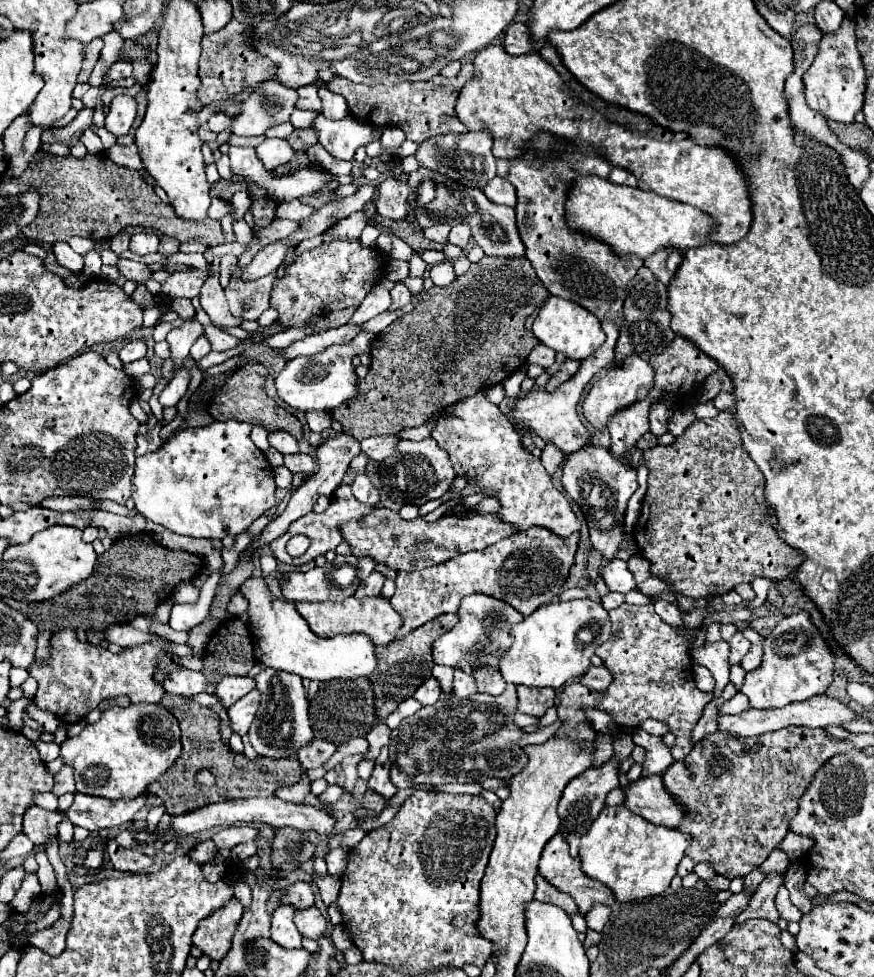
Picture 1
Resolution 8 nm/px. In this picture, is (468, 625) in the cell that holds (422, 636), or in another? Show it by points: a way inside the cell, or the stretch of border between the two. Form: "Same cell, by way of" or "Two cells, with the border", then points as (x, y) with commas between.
Two cells, with the border (436, 664), (431, 653), (433, 641), (455, 627), (459, 622), (457, 614)

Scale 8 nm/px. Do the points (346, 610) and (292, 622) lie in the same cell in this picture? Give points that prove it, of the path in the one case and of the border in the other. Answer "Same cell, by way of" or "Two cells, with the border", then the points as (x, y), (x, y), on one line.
Two cells, with the border (294, 602), (295, 609), (309, 624), (309, 629), (315, 635), (329, 638), (337, 635), (362, 633), (367, 635), (376, 646)

